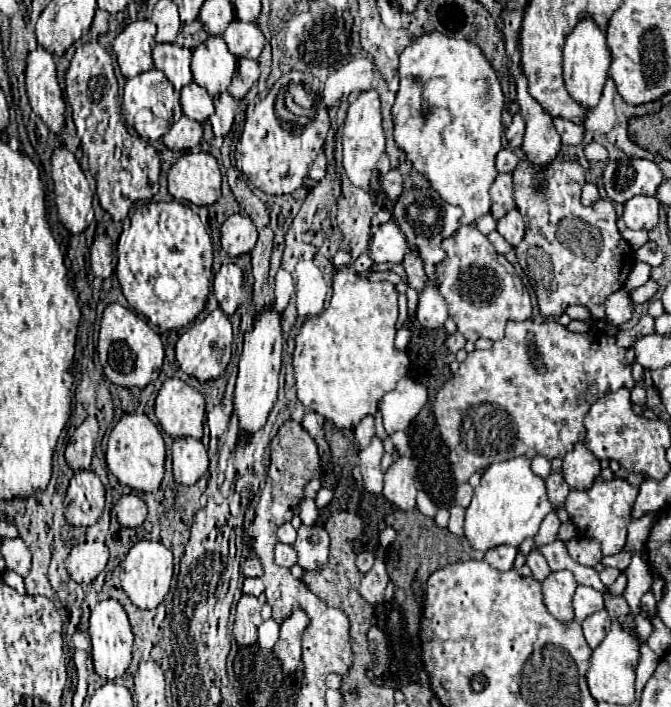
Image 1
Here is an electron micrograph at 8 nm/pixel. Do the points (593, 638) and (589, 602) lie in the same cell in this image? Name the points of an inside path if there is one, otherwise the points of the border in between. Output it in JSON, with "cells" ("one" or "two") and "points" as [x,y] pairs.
{"cells":"two","points":[[581,623],[584,623],[584,620],[586,620],[588,616],[591,616],[592,614],[595,614],[596,612],[603,610],[605,607]]}

